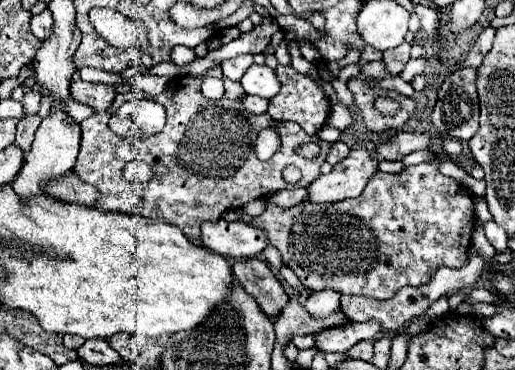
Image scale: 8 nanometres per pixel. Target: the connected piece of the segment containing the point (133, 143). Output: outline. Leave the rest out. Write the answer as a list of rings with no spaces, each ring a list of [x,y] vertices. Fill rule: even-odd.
[[[174,77],[166,89],[158,95],[158,103],[166,107],[166,125],[158,135],[148,138],[124,138],[114,135],[108,127],[110,115],[118,111],[126,101],[142,101],[132,90],[126,94],[117,94],[108,111],[94,113],[84,119],[80,153],[74,165],[74,171],[80,179],[94,185],[100,191],[96,209],[112,213],[142,215],[150,219],[162,219],[170,225],[176,225],[184,231],[190,241],[200,239],[200,225],[204,221],[216,221],[226,211],[240,209],[244,203],[254,199],[264,199],[280,189],[288,189],[282,179],[282,169],[286,163],[294,163],[302,171],[302,181],[298,187],[308,187],[318,175],[320,165],[326,161],[328,149],[332,143],[316,139],[322,145],[322,153],[316,159],[302,159],[294,151],[296,133],[284,129],[284,123],[278,125],[282,133],[282,149],[288,149],[288,155],[280,151],[268,161],[260,161],[254,153],[256,133],[262,127],[274,125],[270,115],[252,115],[238,105],[244,89],[240,83],[226,81],[226,93],[220,101],[208,101],[202,91],[202,77]],[[290,143],[290,145],[288,145]],[[130,161],[146,161],[154,177],[148,183],[130,183],[124,177],[124,165]],[[280,163],[280,165],[278,165]]]

